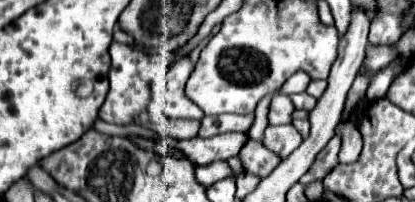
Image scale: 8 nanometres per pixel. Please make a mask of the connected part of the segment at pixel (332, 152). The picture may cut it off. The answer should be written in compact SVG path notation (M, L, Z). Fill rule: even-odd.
M335 134L327 146L317 154L313 166L307 170L307 174L303 174L301 182L303 184L309 184L313 180L323 180L335 166L337 166L337 154L339 154L339 148L341 148L341 136Z

